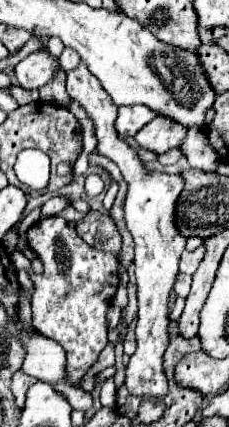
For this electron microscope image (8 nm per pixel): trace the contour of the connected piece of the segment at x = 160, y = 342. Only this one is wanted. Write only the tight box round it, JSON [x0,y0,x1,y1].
[66,62,186,398]

